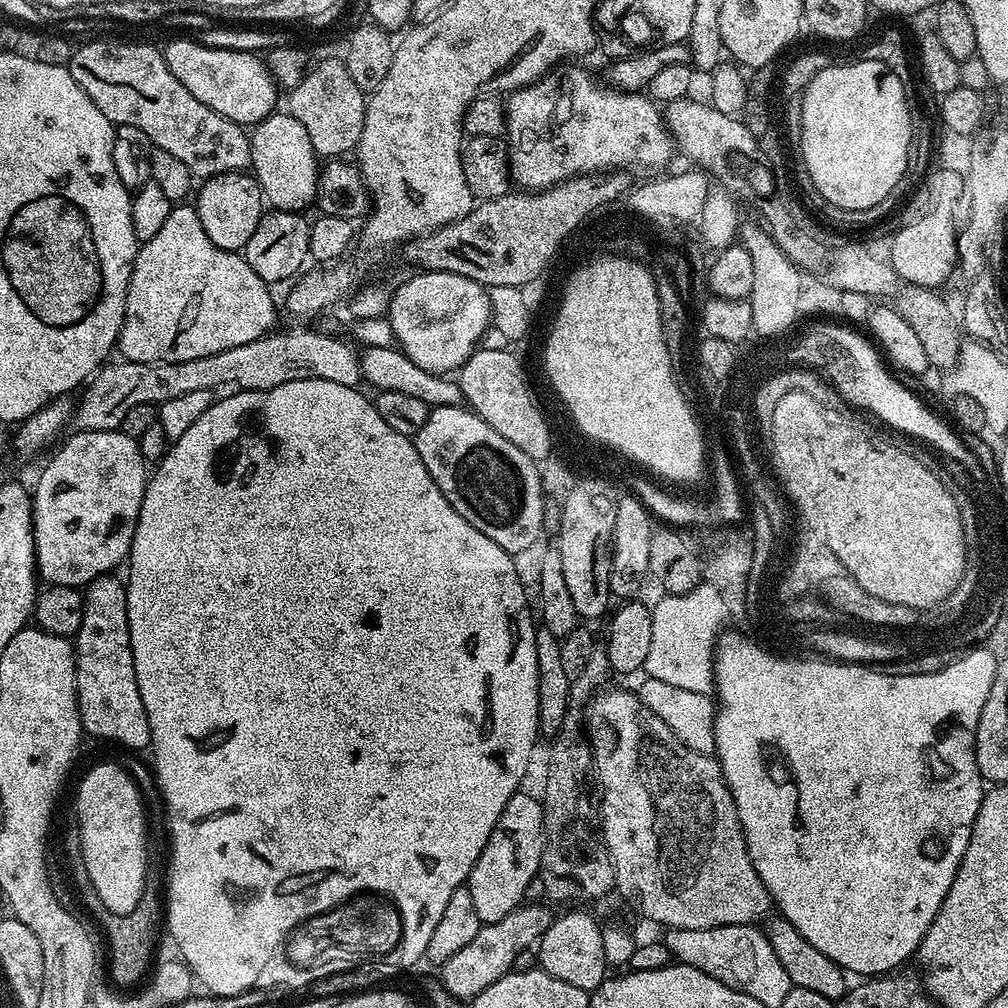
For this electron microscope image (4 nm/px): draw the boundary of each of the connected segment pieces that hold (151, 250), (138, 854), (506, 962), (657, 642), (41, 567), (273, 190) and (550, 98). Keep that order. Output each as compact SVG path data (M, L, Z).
M188 202L181 203L179 206L173 207L170 218L166 218L166 222L163 224L162 230L158 230L158 234L154 234L154 238L143 241L139 245L136 261L132 264L132 277L128 283L126 314L118 341L118 352L121 352L119 355L125 360L143 364L165 364L166 362L190 362L190 358L206 358L210 354L230 350L230 346L246 346L246 342L254 342L275 325L272 324L276 320L276 304L272 301L272 292L273 289L265 284L262 278L258 278L258 274L254 274L254 270L245 262L240 252L227 252L214 246L214 242L210 242L210 238L206 238L206 230L202 230L202 222L195 207Z
M96 764L80 780L76 788L76 820L80 834L80 849L90 874L92 889L102 898L102 906L110 914L130 914L138 906L148 880L148 824L144 821L144 804L132 776L116 764Z
M525 902L514 909L506 918L502 918L493 924L481 924L478 934L464 949L458 950L454 958L450 958L445 964L439 965L439 983L450 994L454 994L462 1002L470 1002L486 986L494 986L498 978L502 978L507 972L513 971L512 963L521 952L531 949L539 941L540 936L552 925L554 912L543 908L540 904Z
M702 581L697 587L688 591L687 593L682 594L664 594L661 595L661 599L655 604L651 605L651 625L653 627L653 637L650 640L649 653L646 654L646 662L644 663L643 673L652 680L665 682L670 686L681 687L682 690L693 690L695 693L706 693L710 694L714 688L715 681L715 671L714 671L714 655L715 655L715 645L716 641L720 638L723 630L725 629L724 625L728 616L732 614L732 609L727 604L725 598L723 598L722 594L718 592L718 589L710 584L709 581Z
M83 430L75 433L56 453L52 456L52 461L45 466L40 472L40 477L36 480L36 492L31 493L32 497L32 537L34 538L34 546L36 547L36 571L39 579L45 585L51 586L70 586L71 588L83 589L90 581L97 580L99 576L106 576L117 571L116 567L123 565L128 559L128 554L132 550L132 539L136 533L136 523L138 522L138 514L142 506L142 498L144 491L148 485L150 475L146 462L140 453L140 446L137 437L128 436L125 432L113 430L98 430L97 432L86 432Z
M277 110L251 129L250 139L250 168L260 183L265 201L277 212L303 213L308 210L304 208L311 209L316 198L318 157L314 146L310 146L310 134L306 134L302 122L287 111Z
M568 62L557 66L533 84L515 89L507 97L506 147L510 161L510 176L521 189L543 190L553 188L563 180L581 174L604 174L609 170L632 168L664 168L672 160L674 141L668 131L661 109L655 100L640 92L625 92L599 84L584 68L575 68Z

